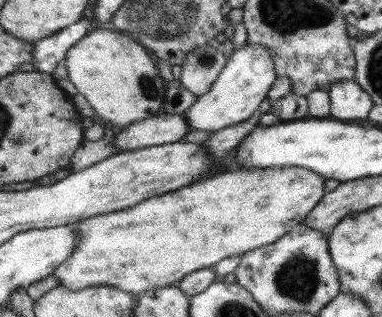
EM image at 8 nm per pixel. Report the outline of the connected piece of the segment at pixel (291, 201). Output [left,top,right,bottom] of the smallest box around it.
[53,167,326,295]

